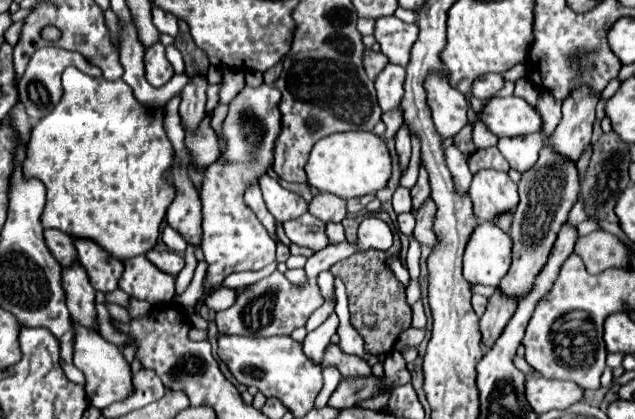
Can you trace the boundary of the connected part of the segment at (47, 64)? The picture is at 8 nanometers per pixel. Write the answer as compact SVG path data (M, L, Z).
M45 46L45 48L39 48L31 60L29 60L29 66L23 74L23 78L19 80L17 84L17 90L19 90L19 100L25 104L27 108L27 114L31 120L39 120L43 116L47 116L53 106L61 100L61 94L63 94L63 88L61 88L61 74L67 66L75 66L77 70L93 76L93 78L99 78L101 76L101 70L93 64L89 64L79 52L69 52L69 50L63 50L59 46Z

